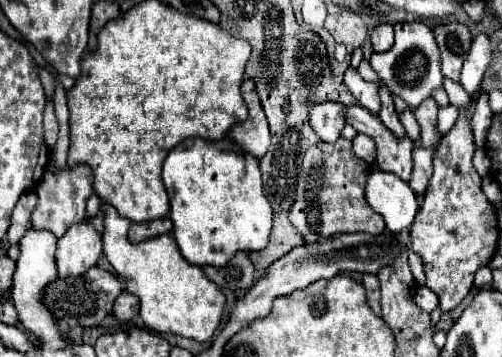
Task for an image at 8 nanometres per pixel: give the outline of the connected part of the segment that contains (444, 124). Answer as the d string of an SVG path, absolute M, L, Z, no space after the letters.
M452 105L450 107L446 107L446 109L440 109L440 113L438 113L438 129L440 129L440 133L448 133L452 127L454 127L454 113L458 113Z

